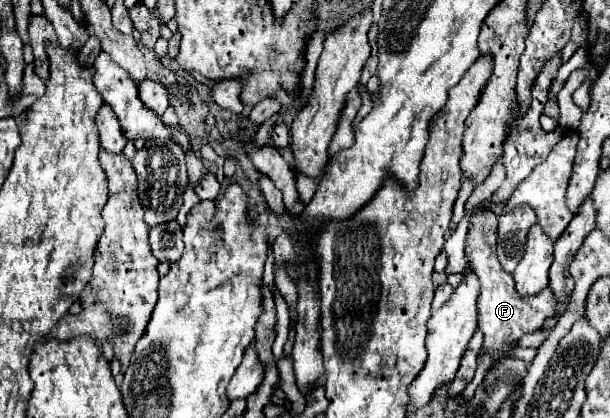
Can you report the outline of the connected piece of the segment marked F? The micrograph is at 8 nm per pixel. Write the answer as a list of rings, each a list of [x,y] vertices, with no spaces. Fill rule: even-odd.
[[[475,206],[471,210],[471,224],[469,224],[467,242],[465,242],[465,258],[467,258],[467,268],[471,268],[471,272],[475,272],[481,282],[479,330],[483,330],[483,334],[485,334],[485,346],[483,346],[481,354],[493,352],[493,350],[509,350],[515,340],[541,328],[545,318],[549,318],[549,316],[559,318],[569,304],[569,302],[563,302],[563,304],[557,302],[555,296],[551,296],[549,288],[545,288],[543,292],[537,292],[535,296],[519,296],[515,292],[513,276],[507,274],[497,260],[495,244],[497,244],[495,212],[485,206]]]

